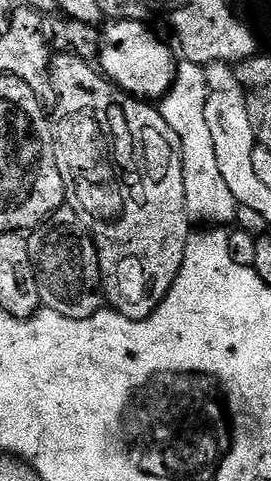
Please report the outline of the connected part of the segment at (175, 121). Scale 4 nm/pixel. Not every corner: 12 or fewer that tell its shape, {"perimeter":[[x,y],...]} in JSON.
{"perimeter":[[205,93],[161,99],[182,141],[186,211],[229,227],[239,204],[216,161]]}

